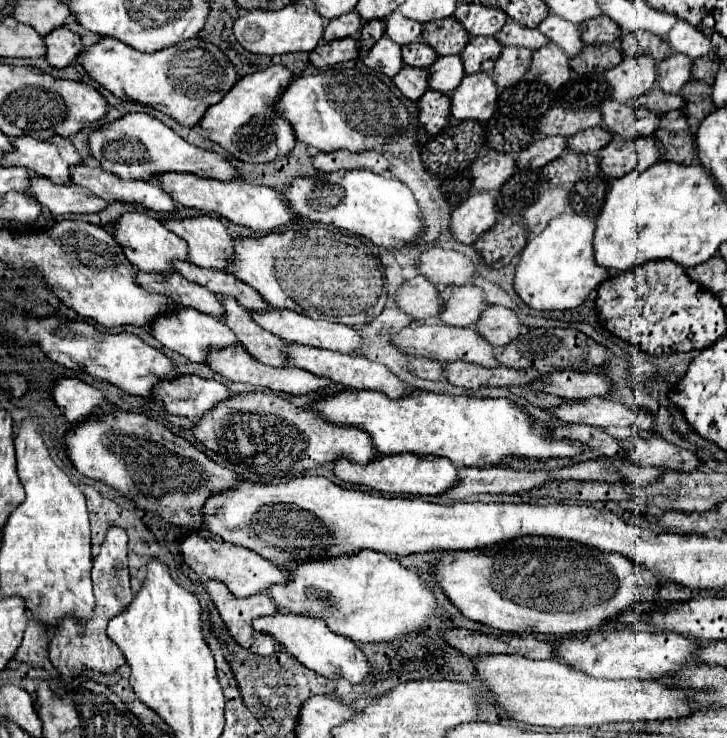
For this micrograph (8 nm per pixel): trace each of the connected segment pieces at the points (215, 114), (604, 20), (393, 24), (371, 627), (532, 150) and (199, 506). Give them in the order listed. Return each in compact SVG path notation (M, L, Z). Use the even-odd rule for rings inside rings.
M281 64L243 76L219 104L213 104L205 112L203 120L199 122L201 136L217 142L223 150L231 152L243 162L271 162L289 154L295 146L295 132L291 124L275 112L275 104L281 100L281 94L293 78L295 74Z
M597 16L593 20L585 20L579 24L579 32L585 44L601 44L615 42L621 38L621 28L609 20L609 16Z
M399 8L387 18L387 30L385 30L385 34L387 34L393 42L397 42L397 44L401 44L401 46L403 46L403 44L417 42L417 40L421 38L421 32L423 32L423 24L405 18Z
M363 550L355 556L339 556L335 560L315 560L307 564L299 564L295 568L287 568L291 572L291 582L285 586L271 586L269 596L279 606L285 608L291 614L299 616L315 616L325 620L325 624L341 636L351 638L359 644L383 644L383 642L395 642L397 638L405 634L421 632L425 626L425 620L429 616L437 614L437 598L431 592L431 588L421 580L421 576L409 568L405 568L397 558Z
M549 136L531 142L519 156L517 166L519 168L543 168L551 160L559 158L567 150L567 138L565 136Z
M109 408L109 412L111 414L95 416L75 426L65 438L69 448L67 454L83 476L119 490L141 510L147 510L177 526L199 530L205 524L205 502L213 494L237 488L241 482L233 470L213 462L191 442L175 436L169 428L147 418L145 414L115 408Z

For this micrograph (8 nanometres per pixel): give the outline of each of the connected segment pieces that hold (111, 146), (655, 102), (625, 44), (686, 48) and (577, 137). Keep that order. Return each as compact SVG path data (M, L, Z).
M125 114L121 120L115 120L109 126L103 126L89 136L89 148L95 160L109 172L123 180L155 180L163 172L189 172L205 178L217 178L221 182L231 182L241 178L231 162L215 150L199 148L175 130L165 126L161 120L151 118L149 114Z
M655 86L649 94L643 94L643 96L635 98L633 106L643 106L643 108L649 108L649 110L653 110L657 114L665 114L665 112L675 110L675 108L685 108L687 102L685 102L683 96L661 92L661 88Z
M629 32L627 36L623 36L623 40L621 40L621 50L623 50L625 56L639 56L639 54L645 54L643 44L637 40L637 34L635 34L635 32Z
M677 20L673 30L667 36L671 50L687 54L691 58L699 58L709 54L711 50L711 38L693 28L691 24L685 24L685 20Z
M591 128L591 130L583 130L577 132L569 138L569 148L575 152L591 152L597 154L601 148L605 148L615 136L607 130L607 128Z

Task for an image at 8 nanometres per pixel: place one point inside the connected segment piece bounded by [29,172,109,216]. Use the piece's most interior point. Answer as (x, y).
(71, 199)

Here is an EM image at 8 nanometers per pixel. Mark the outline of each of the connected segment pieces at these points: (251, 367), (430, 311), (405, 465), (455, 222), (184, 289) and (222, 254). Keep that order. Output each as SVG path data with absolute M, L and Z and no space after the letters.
M241 346L209 352L207 364L211 366L213 372L225 376L227 380L247 382L247 384L253 384L257 388L269 388L273 392L287 392L287 394L293 394L293 396L321 392L321 390L325 390L331 384L331 380L327 380L327 378L313 376L311 372L305 372L305 370L299 370L299 368L293 368L293 366L291 368L273 368L273 366L267 366L267 364L261 364L259 360L253 360L249 356L249 352L245 352L245 348L241 348Z
M417 274L397 290L397 306L415 320L435 318L443 308L441 292L443 288L435 286L427 276Z
M413 454L381 456L379 460L373 460L367 466L359 466L349 460L337 460L335 476L343 482L361 484L361 486L367 486L367 488L383 492L383 494L425 494L425 496L427 494L443 494L449 488L455 488L455 484L459 484L457 466L451 460L437 458L437 456L417 458Z
M475 192L451 216L451 232L455 240L473 244L481 234L497 222L497 198L491 192Z
M137 272L137 284L141 284L149 292L157 292L173 300L177 306L195 308L203 314L211 314L215 318L225 316L225 306L217 300L213 292L207 288L189 282L179 272L161 274L161 272Z
M211 216L173 218L165 226L187 242L191 264L213 270L227 270L233 264L235 236L221 220Z

